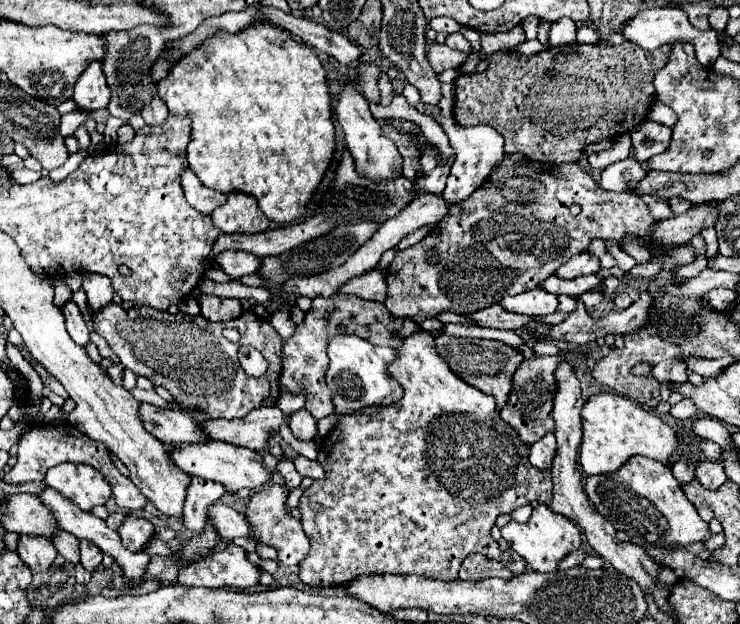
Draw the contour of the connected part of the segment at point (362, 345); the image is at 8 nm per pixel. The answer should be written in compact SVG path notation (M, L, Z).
M333 336L329 340L327 348L329 356L329 368L327 368L327 384L333 390L333 402L335 402L335 412L345 414L359 410L369 404L393 404L403 396L403 388L389 376L387 366L395 358L395 352L391 348L383 346L373 346L367 340L361 340L359 336Z

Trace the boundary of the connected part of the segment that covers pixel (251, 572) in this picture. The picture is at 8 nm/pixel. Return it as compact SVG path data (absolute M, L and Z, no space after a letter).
M229 544L225 550L197 560L181 570L177 578L183 586L203 586L203 588L227 588L227 590L247 590L257 584L259 568L247 560L243 548Z

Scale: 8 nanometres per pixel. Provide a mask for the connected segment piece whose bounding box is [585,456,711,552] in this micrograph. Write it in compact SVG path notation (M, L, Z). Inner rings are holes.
M635 456L617 472L609 472L609 476L587 476L585 492L597 512L603 514L615 530L623 530L629 542L647 552L673 544L703 542L711 536L709 524L699 518L697 508L685 498L671 468L657 460Z

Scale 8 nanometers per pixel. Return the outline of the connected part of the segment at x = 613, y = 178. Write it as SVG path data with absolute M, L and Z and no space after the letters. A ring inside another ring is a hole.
M625 158L601 172L601 188L611 192L633 192L633 188L637 188L637 180L643 180L645 176L647 172L637 160Z

